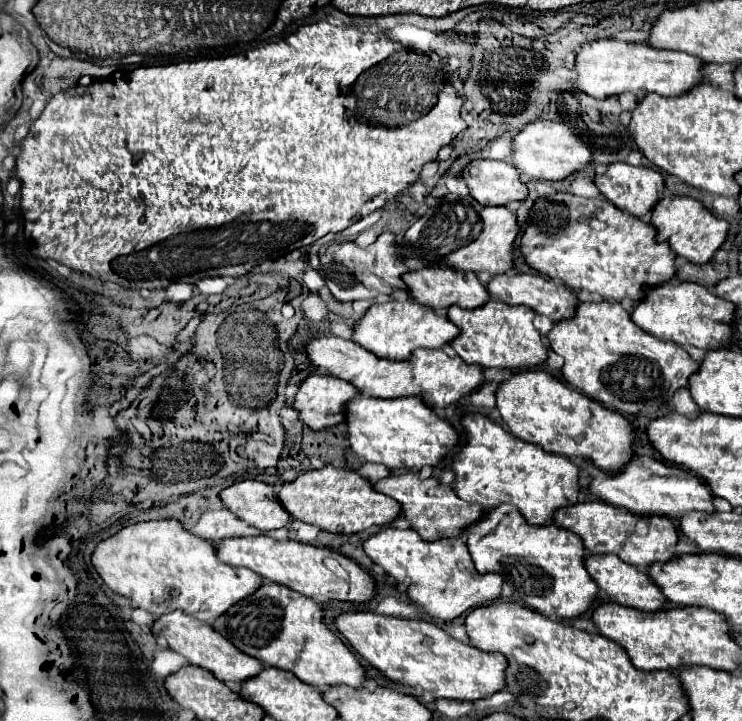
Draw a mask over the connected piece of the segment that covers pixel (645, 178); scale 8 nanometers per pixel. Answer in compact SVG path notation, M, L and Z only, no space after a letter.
M613 163L605 175L595 177L601 195L619 209L643 217L665 191L665 179L651 167L633 167L629 163Z

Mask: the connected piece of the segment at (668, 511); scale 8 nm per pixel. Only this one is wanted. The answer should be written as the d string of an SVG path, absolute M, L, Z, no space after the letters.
M637 455L621 473L609 475L595 465L589 465L589 461L583 463L583 469L593 475L595 479L589 485L589 491L597 495L599 499L623 507L627 511L639 513L639 515L665 515L665 517L683 517L691 511L703 511L713 515L717 509L713 507L713 495L707 489L703 479L697 479L695 473L689 473L679 467L667 467L655 459L649 459L645 455Z

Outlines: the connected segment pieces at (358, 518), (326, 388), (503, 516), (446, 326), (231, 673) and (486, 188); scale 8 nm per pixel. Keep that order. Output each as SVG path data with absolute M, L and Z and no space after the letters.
M333 465L301 473L295 483L283 483L277 495L287 513L295 519L331 533L359 533L373 525L391 525L397 517L401 517L401 505L395 499L379 493L357 471L337 469Z
M315 373L301 383L291 407L301 413L301 423L319 431L343 425L343 405L355 399L355 395L359 395L359 391L351 383Z
M501 505L465 531L465 539L479 573L499 573L513 585L515 603L527 605L547 617L575 619L589 611L599 597L599 587L585 569L583 539L575 533L545 525L535 527L523 521L523 515L513 505Z
M389 301L389 303L375 303L363 315L363 319L353 327L353 341L379 353L379 357L403 359L411 355L415 349L443 349L459 335L459 327L455 327L443 313L423 307L415 301Z
M173 611L167 613L163 617L159 617L155 621L153 627L155 635L161 635L167 639L169 647L177 653L181 653L185 659L189 659L193 665L203 667L211 673L215 673L215 677L219 681L223 681L227 687L231 687L233 691L237 691L241 687L241 681L247 681L255 675L259 675L259 671L263 671L263 663L247 653L243 653L241 649L237 649L231 641L227 641L227 637L223 637L219 631L211 629L209 623L203 623L199 619L193 619L189 615L185 615L183 611Z
M473 161L461 177L467 181L471 197L481 205L507 205L529 195L519 171L507 161Z

